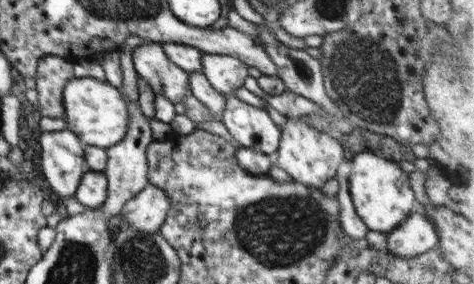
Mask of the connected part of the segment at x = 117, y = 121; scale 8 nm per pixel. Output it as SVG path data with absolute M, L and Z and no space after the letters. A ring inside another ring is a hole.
M93 77L71 78L63 89L67 129L90 146L108 148L125 139L130 112L120 88Z

